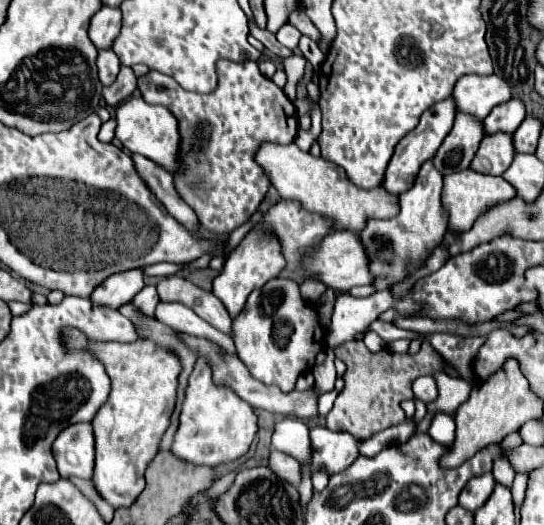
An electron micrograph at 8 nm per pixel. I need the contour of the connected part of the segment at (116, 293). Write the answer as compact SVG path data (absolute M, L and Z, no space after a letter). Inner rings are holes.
M131 269L123 271L117 275L107 277L93 293L91 293L91 303L99 307L109 307L109 309L119 309L125 303L131 303L133 297L145 287L143 283L143 271Z

